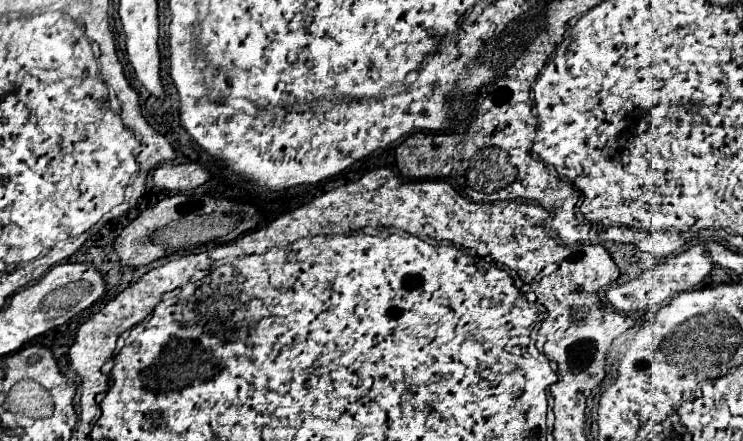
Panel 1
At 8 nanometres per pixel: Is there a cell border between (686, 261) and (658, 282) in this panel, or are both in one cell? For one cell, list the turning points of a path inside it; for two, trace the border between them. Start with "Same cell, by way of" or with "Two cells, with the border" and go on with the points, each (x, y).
Same cell, by way of (678, 263), (673, 272), (655, 279)

